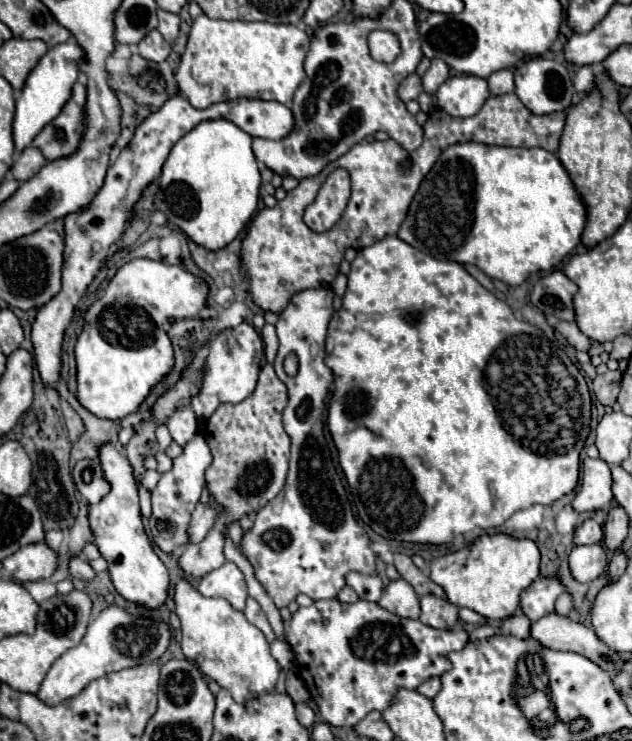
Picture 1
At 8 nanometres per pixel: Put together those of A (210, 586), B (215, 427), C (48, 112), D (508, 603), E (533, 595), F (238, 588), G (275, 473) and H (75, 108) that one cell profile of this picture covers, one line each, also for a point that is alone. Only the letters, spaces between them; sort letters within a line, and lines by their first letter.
A F
B G
C
D
E
H

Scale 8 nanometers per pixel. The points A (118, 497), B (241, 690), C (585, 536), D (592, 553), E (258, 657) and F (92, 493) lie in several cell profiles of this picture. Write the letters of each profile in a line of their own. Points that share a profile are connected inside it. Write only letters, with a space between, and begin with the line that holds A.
A
B E
C
D
F

